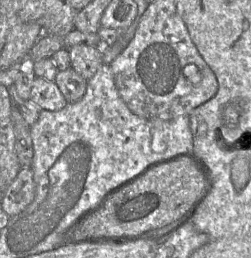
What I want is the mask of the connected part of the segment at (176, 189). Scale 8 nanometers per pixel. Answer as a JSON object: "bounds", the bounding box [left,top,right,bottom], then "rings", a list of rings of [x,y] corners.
{"bounds":[65,155,209,242],"rings":[[[193,155],[155,164],[142,177],[111,195],[101,208],[76,221],[67,230],[65,242],[110,241],[146,234],[179,219],[188,221],[209,187],[206,169]]]}

